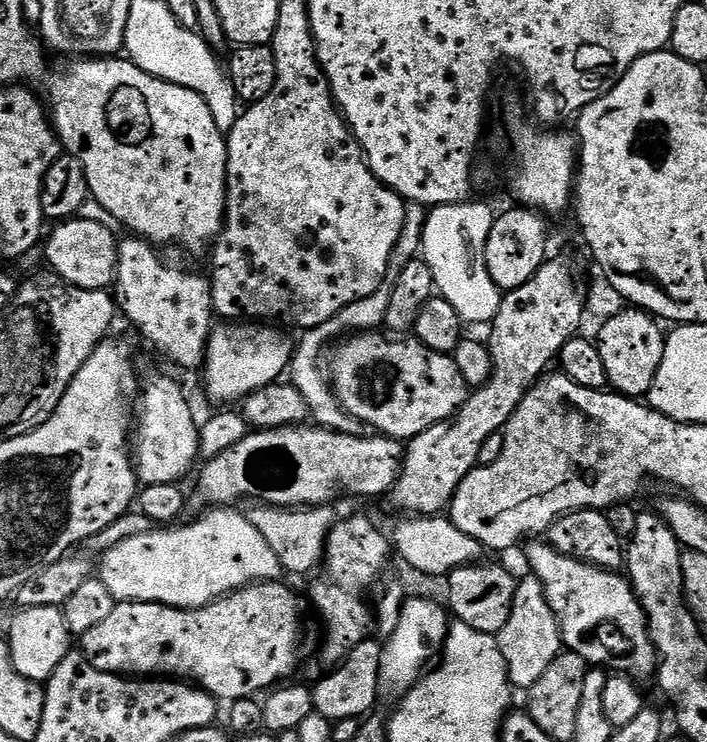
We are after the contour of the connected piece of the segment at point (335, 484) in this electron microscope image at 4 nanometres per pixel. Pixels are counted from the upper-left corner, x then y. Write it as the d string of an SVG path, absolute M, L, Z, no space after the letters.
M285 426L282 428L266 428L263 430L252 430L249 431L248 436L246 438L242 438L242 442L238 442L238 446L230 446L230 450L226 450L222 454L218 454L217 456L214 457L214 459L207 461L203 466L199 469L200 472L200 485L197 486L196 488L196 496L198 499L201 500L202 503L208 504L204 506L236 506L239 505L239 500L252 500L248 502L255 502L257 505L260 506L271 506L273 508L319 508L321 506L328 506L331 505L333 502L331 500L336 500L339 498L340 495L343 494L344 488L346 491L349 492L350 495L352 496L384 496L387 497L389 493L391 493L392 487L400 481L400 470L404 466L404 453L406 451L405 445L401 443L401 441L398 440L392 440L388 436L382 436L377 434L374 437L351 437L350 434L344 434L344 433L338 433L334 432L328 428L321 428L319 426L311 426L312 428L308 428L309 426Z

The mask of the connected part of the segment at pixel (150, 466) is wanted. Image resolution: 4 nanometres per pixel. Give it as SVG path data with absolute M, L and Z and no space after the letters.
M152 376L148 381L143 381L142 391L139 393L138 401L140 400L140 416L138 412L138 419L134 424L134 467L136 474L141 485L153 484L154 486L162 486L163 484L180 484L183 481L183 476L191 470L192 467L197 467L196 460L201 459L200 455L200 424L196 416L192 413L192 408L188 405L188 400L184 397L184 392L171 380L168 376Z

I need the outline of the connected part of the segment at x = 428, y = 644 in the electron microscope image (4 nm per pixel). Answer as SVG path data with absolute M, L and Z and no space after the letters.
M405 599L398 626L382 648L380 691L385 697L403 698L422 679L429 665L443 653L444 641L448 639L450 616L445 605L440 604L432 600Z

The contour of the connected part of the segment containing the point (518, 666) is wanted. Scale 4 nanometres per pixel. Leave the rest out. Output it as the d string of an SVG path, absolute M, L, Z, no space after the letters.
M531 574L525 576L525 580L517 583L510 618L498 634L502 658L506 658L508 678L516 690L532 688L534 682L546 674L550 662L554 662L562 651L560 623L556 620L554 610L550 610L550 602L546 602L542 582Z

